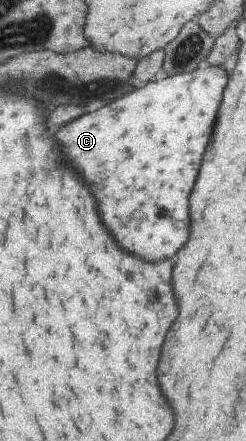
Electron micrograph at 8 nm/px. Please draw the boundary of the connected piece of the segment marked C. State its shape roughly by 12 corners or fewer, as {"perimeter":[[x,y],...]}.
{"perimeter":[[226,82],[131,88],[54,134],[126,254],[174,256]]}

